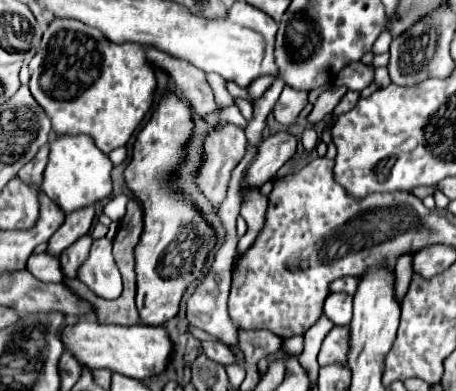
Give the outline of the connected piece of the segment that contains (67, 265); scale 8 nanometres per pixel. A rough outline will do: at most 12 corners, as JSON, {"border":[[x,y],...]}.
{"border":[[81,236],[59,256],[63,276],[77,278],[89,258],[91,238]]}

